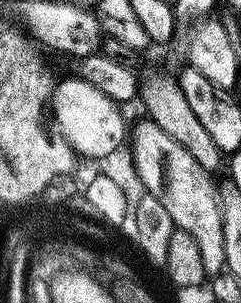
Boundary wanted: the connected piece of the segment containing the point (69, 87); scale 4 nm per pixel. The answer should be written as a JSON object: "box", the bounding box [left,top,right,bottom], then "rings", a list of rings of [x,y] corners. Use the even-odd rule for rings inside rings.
{"box":[51,80,127,157],"rings":[[[88,80],[65,81],[56,86],[51,98],[51,117],[57,120],[57,129],[62,133],[64,144],[74,154],[85,157],[109,157],[127,141],[127,125],[121,118],[118,102],[99,91]]]}

